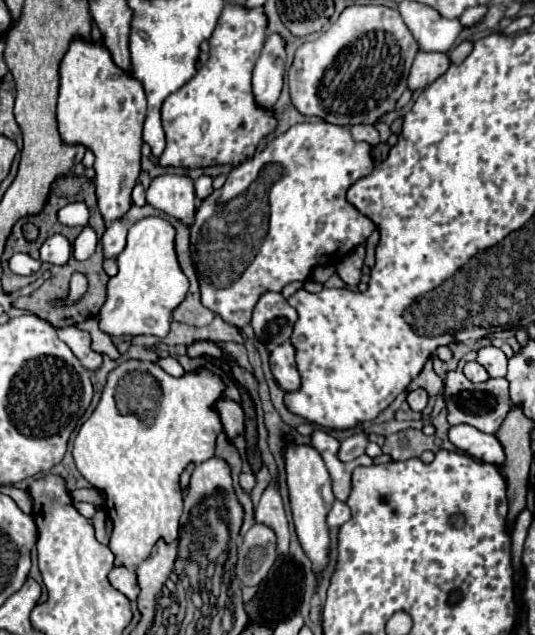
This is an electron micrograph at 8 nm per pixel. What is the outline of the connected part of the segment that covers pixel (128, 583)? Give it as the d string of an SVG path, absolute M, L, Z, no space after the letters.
M113 568L109 572L109 584L119 590L121 594L125 594L129 600L135 600L139 594L139 586L137 586L137 576L135 572L127 570L127 568Z

